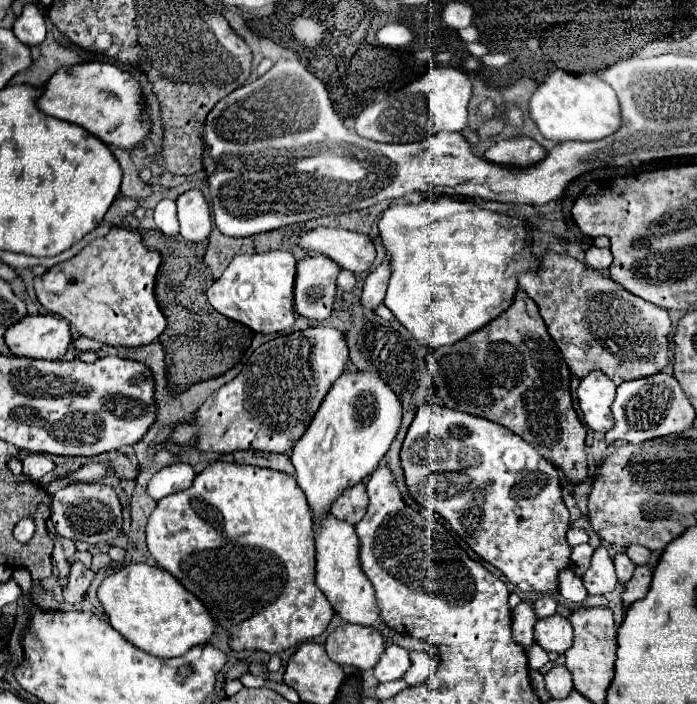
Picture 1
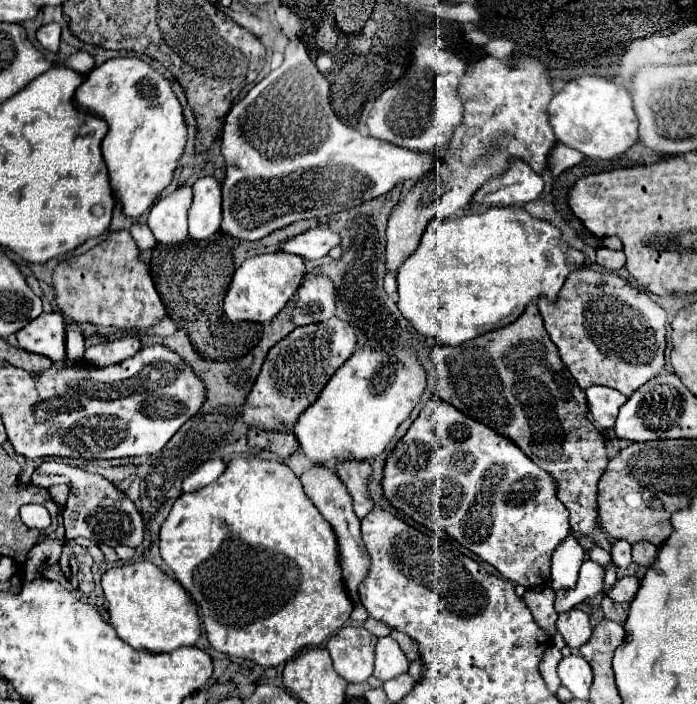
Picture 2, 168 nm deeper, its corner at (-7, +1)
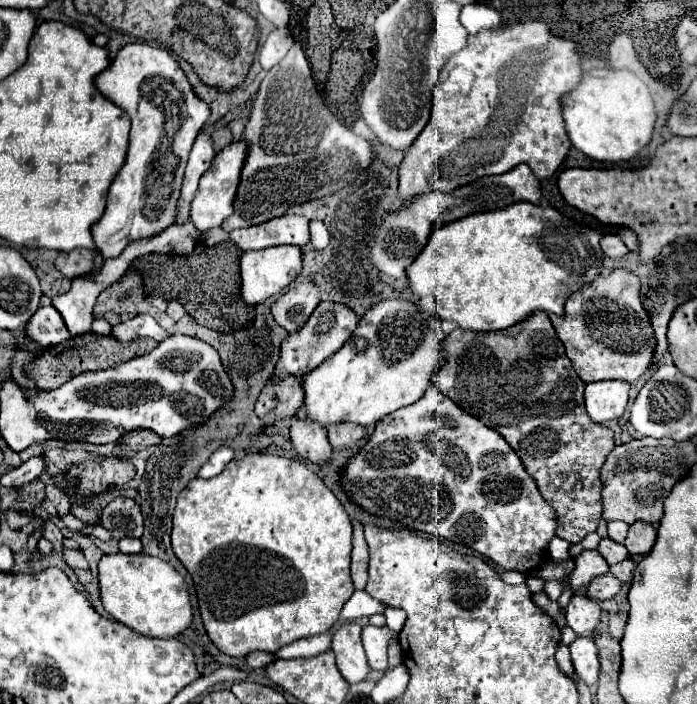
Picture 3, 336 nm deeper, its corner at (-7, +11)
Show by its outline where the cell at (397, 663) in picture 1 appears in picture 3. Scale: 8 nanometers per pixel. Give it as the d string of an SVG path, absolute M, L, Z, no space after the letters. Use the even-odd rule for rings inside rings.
M366 625L362 629L362 643L364 643L364 651L368 657L368 665L372 669L378 671L386 671L388 669L388 639L396 637L394 631L390 631L388 627L374 627L374 625Z

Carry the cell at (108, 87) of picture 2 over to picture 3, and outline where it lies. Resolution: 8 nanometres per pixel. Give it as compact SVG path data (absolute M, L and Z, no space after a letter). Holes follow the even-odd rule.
M148 43L122 47L110 67L96 77L96 87L132 119L126 165L108 189L104 215L92 225L92 239L108 259L118 257L128 243L154 237L176 223L188 153L210 107L192 91L178 61L166 49Z

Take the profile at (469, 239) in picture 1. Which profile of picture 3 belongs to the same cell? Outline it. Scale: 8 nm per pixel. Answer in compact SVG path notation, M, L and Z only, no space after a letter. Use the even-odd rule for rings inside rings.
M520 201L504 209L474 213L436 229L426 249L408 267L408 279L418 297L432 295L436 299L438 315L442 319L454 321L470 331L500 331L528 319L536 311L564 315L566 299L582 285L592 283L602 271L604 253L600 249L600 237L602 235L596 229L566 219L554 207Z

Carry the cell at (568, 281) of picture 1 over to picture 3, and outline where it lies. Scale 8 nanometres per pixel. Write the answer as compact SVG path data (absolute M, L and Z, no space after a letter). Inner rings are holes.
M614 269L610 273L602 273L594 283L584 285L580 291L572 293L570 299L566 301L566 315L564 317L550 315L550 321L560 341L566 347L566 355L572 361L574 371L584 383L594 383L594 381L604 381L604 379L620 379L620 381L636 383L642 379L642 375L652 363L654 349L656 349L654 329L642 305L640 279L626 269Z

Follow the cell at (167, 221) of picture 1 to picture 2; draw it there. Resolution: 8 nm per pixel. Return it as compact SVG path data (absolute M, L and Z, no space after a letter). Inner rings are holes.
M178 187L172 195L158 199L148 217L148 227L154 233L156 241L164 245L180 243L188 237L186 213L192 203L192 189Z

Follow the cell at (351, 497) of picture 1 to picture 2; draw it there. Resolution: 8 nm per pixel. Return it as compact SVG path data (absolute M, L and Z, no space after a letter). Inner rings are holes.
M348 461L348 463L338 463L336 465L336 473L340 477L340 481L346 485L352 503L354 503L354 513L358 519L364 519L370 509L372 509L372 497L368 491L368 483L370 483L370 473L372 467L370 463L362 463L362 461Z

